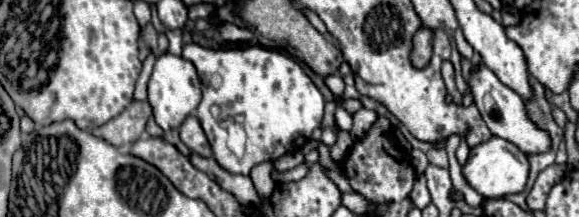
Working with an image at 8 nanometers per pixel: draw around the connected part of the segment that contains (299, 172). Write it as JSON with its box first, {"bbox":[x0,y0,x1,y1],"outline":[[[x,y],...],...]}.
{"bbox":[272,164,309,183],"outline":[[[301,164],[285,173],[280,173],[277,170],[273,169],[272,179],[278,183],[296,182],[302,179],[308,173],[308,170],[309,170],[309,167],[306,164]]]}

